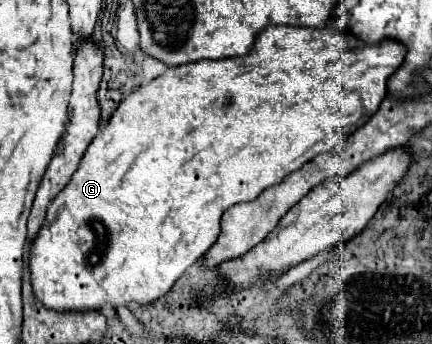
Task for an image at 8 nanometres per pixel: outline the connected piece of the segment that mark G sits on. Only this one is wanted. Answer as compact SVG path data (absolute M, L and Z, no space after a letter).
M333 23L327 25L325 29L283 25L263 29L255 39L253 51L249 51L243 57L229 57L217 61L205 59L197 63L169 67L163 75L159 75L151 83L141 85L121 101L121 105L111 115L107 127L103 127L87 147L79 163L79 169L73 173L71 181L47 207L45 221L37 237L29 245L29 271L35 299L43 307L53 309L57 313L103 311L105 305L117 311L119 307L129 307L131 301L135 301L137 305L155 303L175 285L175 281L185 273L187 267L191 267L201 255L205 255L211 249L211 245L219 237L221 229L219 219L229 207L233 207L235 203L255 201L261 195L261 191L281 183L289 173L301 169L307 161L311 161L319 153L327 153L335 149L339 143L343 143L357 129L359 121L361 125L365 125L365 119L369 119L383 101L387 93L387 79L399 69L403 57L405 49L401 49L397 41L385 41L385 45L365 45L363 41L357 41L349 31L343 31Z

